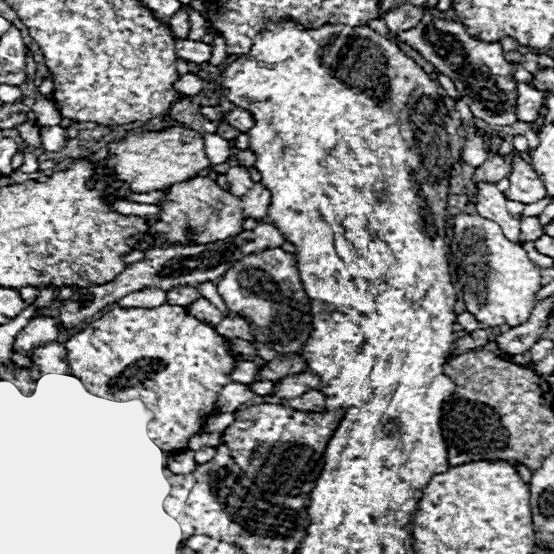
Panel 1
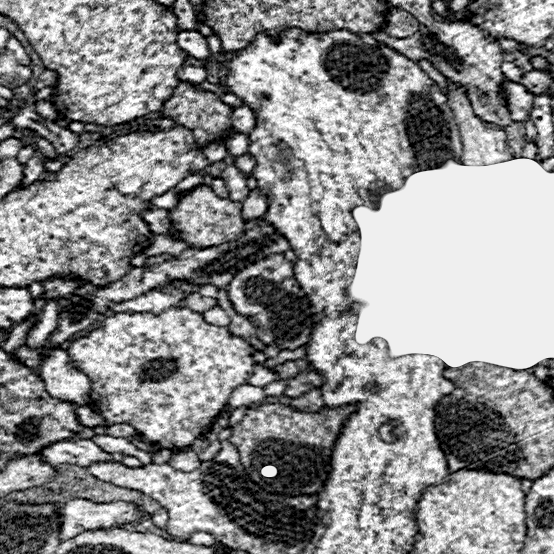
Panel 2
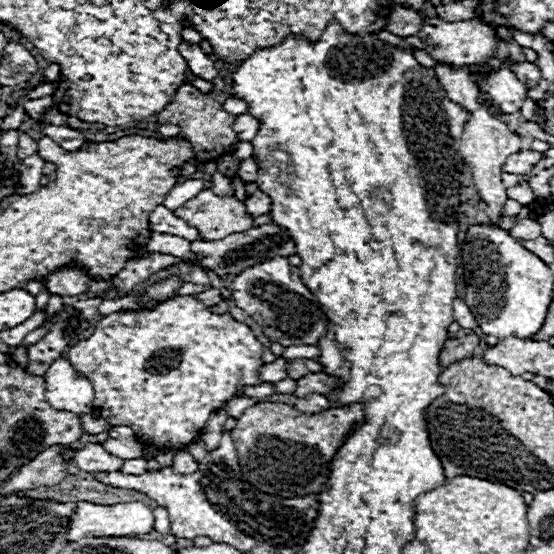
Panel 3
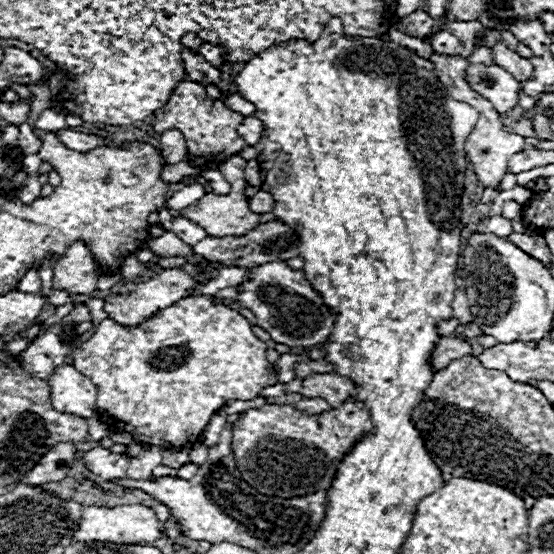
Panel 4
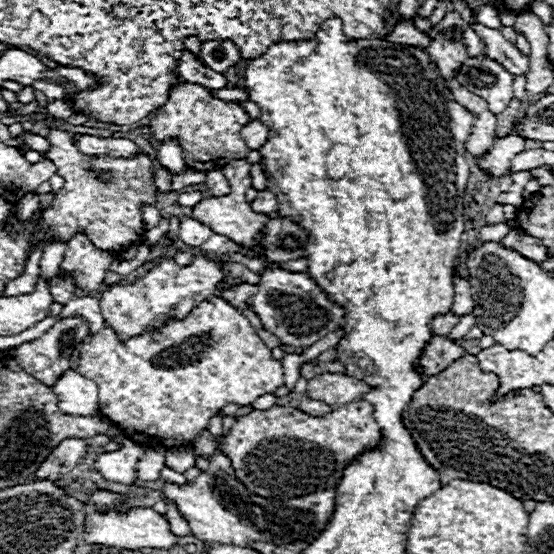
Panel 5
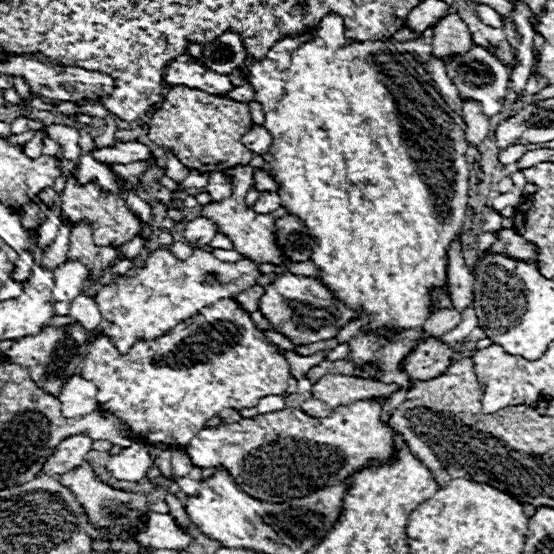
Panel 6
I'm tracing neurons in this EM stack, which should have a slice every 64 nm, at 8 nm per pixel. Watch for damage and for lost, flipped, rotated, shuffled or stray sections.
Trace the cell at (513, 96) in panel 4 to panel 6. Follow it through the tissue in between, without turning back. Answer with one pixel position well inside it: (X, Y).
(479, 76)

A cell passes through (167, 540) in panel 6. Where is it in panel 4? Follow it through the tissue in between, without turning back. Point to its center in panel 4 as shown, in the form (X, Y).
(130, 525)

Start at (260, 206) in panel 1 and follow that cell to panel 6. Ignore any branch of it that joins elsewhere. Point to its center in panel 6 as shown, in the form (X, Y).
(268, 202)

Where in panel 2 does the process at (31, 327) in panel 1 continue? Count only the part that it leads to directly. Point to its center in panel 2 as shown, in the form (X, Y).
(47, 324)

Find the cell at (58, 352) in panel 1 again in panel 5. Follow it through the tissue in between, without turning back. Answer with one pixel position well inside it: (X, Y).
(78, 396)

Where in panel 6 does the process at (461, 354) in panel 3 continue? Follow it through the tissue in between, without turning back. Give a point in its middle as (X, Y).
(428, 361)

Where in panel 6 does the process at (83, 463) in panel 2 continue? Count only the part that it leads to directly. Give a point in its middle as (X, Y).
(133, 464)

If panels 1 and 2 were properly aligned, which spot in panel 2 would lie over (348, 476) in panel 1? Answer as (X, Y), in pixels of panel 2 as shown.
(351, 480)

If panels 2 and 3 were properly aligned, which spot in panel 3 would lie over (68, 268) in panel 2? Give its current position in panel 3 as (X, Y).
(66, 270)

